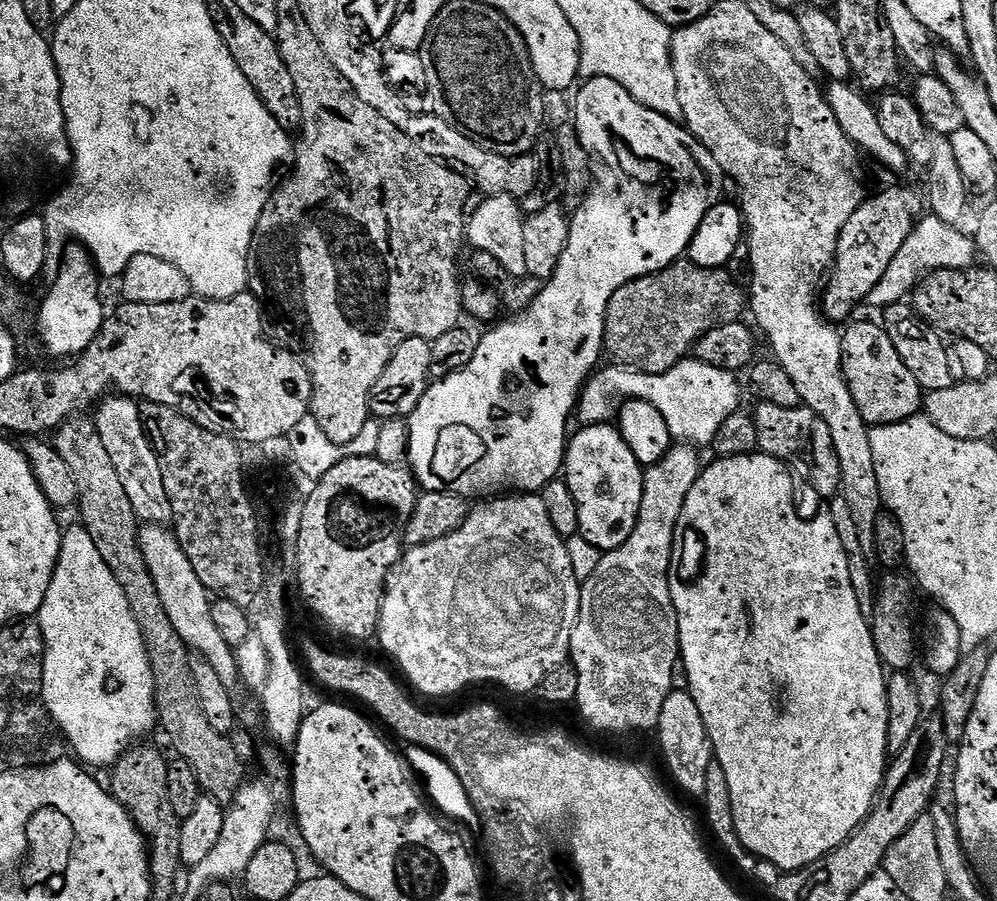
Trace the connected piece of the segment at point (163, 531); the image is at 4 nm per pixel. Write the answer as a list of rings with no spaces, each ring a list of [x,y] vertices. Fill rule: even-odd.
[[[144,524],[140,529],[140,549],[154,578],[154,586],[158,586],[158,598],[162,598],[166,614],[170,614],[170,622],[174,622],[174,630],[178,630],[193,653],[199,654],[214,668],[222,682],[235,685],[238,669],[233,645],[219,632],[218,626],[214,626],[208,588],[202,586],[198,574],[194,574],[194,566],[190,566],[190,558],[186,558],[182,546],[177,542],[175,531],[158,524]]]

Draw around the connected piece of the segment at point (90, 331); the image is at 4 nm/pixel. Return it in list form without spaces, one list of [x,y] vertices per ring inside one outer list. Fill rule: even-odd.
[[[79,242],[64,249],[62,267],[40,308],[40,340],[52,356],[75,357],[85,352],[104,325],[106,307],[99,300],[101,277],[87,248]],[[57,279],[57,280],[56,280]]]

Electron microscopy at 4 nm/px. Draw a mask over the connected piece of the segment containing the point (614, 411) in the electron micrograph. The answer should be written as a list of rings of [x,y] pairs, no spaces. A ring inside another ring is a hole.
[[[695,358],[681,360],[666,370],[666,374],[646,374],[633,372],[630,368],[611,367],[601,367],[580,389],[575,415],[584,426],[615,421],[625,401],[641,400],[650,402],[650,406],[654,406],[654,410],[666,418],[673,441],[703,446],[711,445],[722,422],[742,408],[737,373],[718,370],[718,366],[706,366],[706,362]]]

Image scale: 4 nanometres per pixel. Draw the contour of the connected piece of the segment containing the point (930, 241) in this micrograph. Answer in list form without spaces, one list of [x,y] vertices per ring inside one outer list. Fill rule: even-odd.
[[[931,214],[917,219],[916,227],[912,229],[910,238],[902,242],[902,250],[894,254],[894,262],[890,262],[890,270],[882,274],[882,282],[870,290],[866,301],[867,307],[883,310],[907,301],[913,295],[918,281],[930,272],[939,268],[971,268],[977,263],[978,249],[975,239],[963,232],[963,227],[942,222],[942,218]]]

